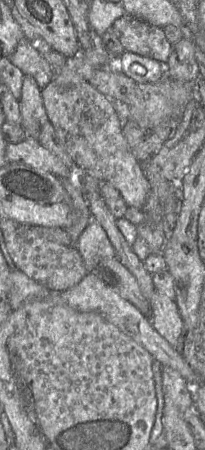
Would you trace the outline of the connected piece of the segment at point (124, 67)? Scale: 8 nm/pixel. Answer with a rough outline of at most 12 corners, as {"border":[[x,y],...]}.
{"border":[[130,51],[117,68],[138,85],[156,83],[165,64]]}

